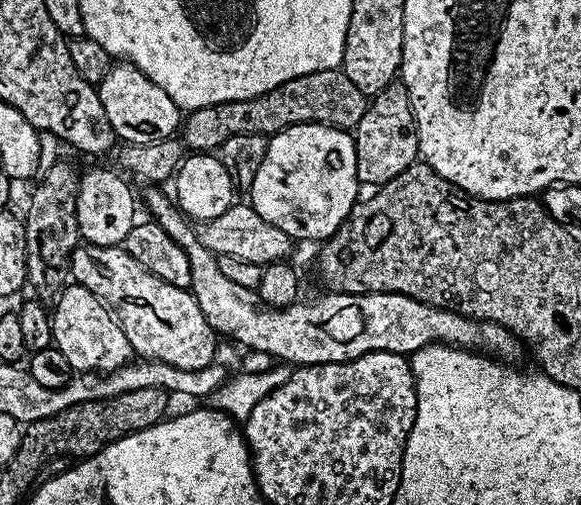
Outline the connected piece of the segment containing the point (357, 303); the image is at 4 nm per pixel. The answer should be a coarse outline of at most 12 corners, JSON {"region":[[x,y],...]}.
{"region":[[163,189],[142,202],[186,252],[217,335],[293,367],[447,344],[512,360],[516,337],[401,294],[279,310],[234,284]]}

